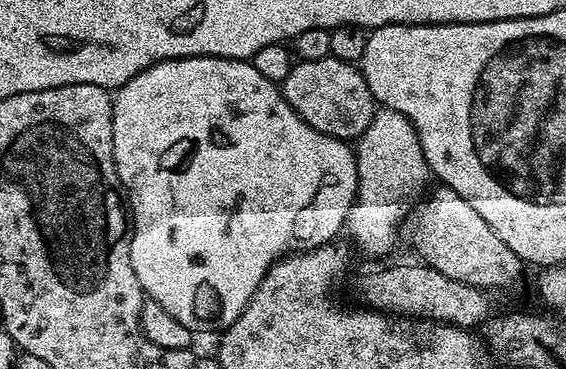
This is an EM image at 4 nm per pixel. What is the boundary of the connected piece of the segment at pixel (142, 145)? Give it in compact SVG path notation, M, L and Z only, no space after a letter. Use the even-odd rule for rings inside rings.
M176 57L173 61L159 61L146 71L134 75L125 85L115 90L112 99L112 122L114 123L114 163L118 171L127 204L130 206L130 263L134 267L134 275L138 275L138 283L144 288L151 300L162 303L174 319L186 323L194 331L200 329L216 329L223 331L242 315L246 303L258 291L258 283L270 271L275 261L279 261L293 248L292 240L296 240L301 250L315 249L318 245L326 245L337 240L336 237L347 226L348 213L356 204L356 186L358 171L353 146L347 140L331 137L306 123L286 103L283 88L277 82L266 79L258 71L254 71L251 60L231 61L228 57ZM316 201L316 214L303 217Z

